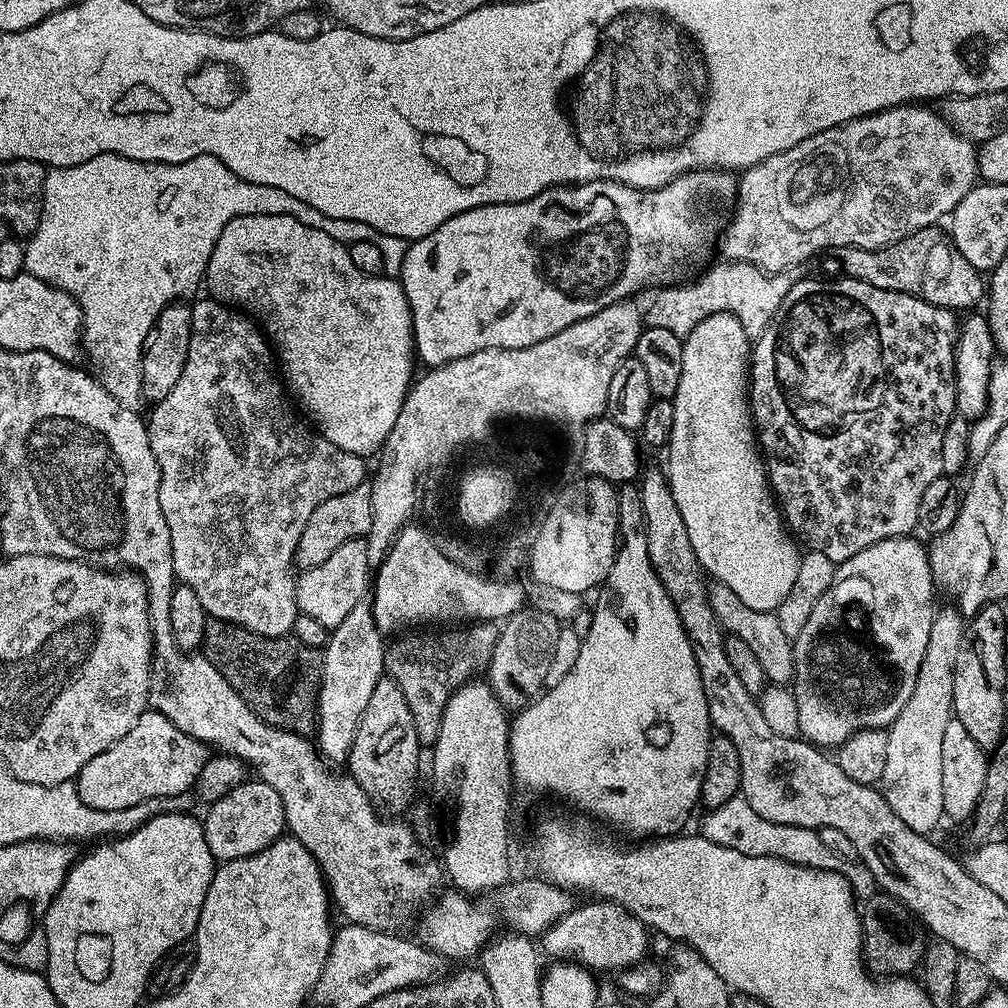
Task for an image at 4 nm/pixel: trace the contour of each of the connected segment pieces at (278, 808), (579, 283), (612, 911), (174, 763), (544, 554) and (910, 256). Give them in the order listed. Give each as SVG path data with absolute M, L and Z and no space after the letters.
M249 778L242 786L234 786L226 798L218 798L218 802L207 805L205 812L208 813L202 816L202 823L206 846L210 846L210 854L217 862L258 854L286 832L282 798L278 798L278 790L259 778Z
M694 170L685 173L677 180L672 180L666 186L655 190L645 190L642 188L631 188L628 184L619 184L616 180L591 180L585 184L559 184L556 188L547 188L542 194L538 194L529 200L523 200L517 204L487 204L486 206L478 206L474 210L466 210L462 214L458 214L454 218L450 218L446 222L442 222L442 226L438 226L438 230L434 230L430 235L423 236L420 240L413 240L408 244L408 252L405 254L405 261L400 267L399 282L404 287L404 293L408 299L410 306L410 314L412 315L412 342L414 345L414 356L417 361L420 360L424 366L428 368L437 368L443 364L454 362L458 358L466 358L470 354L478 354L478 350L483 348L525 348L526 346L534 346L538 342L542 342L546 338L554 338L554 334L558 334L562 330L566 330L570 326L574 326L574 322L582 322L586 318L590 318L594 314L598 314L602 310L606 310L606 306L614 306L619 300L626 300L635 297L635 292L639 290L643 284L652 284L655 280L660 280L663 276L668 276L675 270L676 264L680 264L683 260L692 258L711 246L712 242L717 241L719 232L725 227L726 221L729 219L730 213L734 208L734 201L738 195L738 184L734 179L733 173L728 170Z
M608 900L588 903L592 904L584 904L581 908L580 905L573 907L571 912L543 932L542 941L545 948L543 951L545 953L548 951L552 958L559 958L564 962L583 964L589 970L597 970L596 968L623 970L641 963L647 957L644 955L648 952L648 936L650 937L649 929L645 928L643 922L629 914L621 904L612 904Z
M145 710L138 722L130 726L130 734L118 738L114 746L82 766L74 783L86 806L94 806L94 810L126 810L126 806L138 806L138 802L150 798L180 796L187 788L189 791L198 774L202 774L209 755L209 745L178 730L170 718Z
M596 476L580 478L555 497L545 521L530 544L532 574L537 585L588 594L610 574L618 547L620 511L613 483Z
M939 227L923 228L917 232L911 232L906 238L902 238L896 244L890 244L886 248L842 248L839 249L840 264L844 267L845 277L870 282L870 286L881 288L882 290L894 290L895 292L905 292L911 296L922 298L939 308L950 308L961 310L972 310L976 303L983 301L986 296L986 280L981 273L976 271L962 254L952 245L947 231L939 232Z

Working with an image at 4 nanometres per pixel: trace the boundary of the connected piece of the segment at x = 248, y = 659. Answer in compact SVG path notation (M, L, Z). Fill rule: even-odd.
M209 619L208 629L204 632L202 654L238 690L238 694L254 710L258 718L276 728L308 730L318 724L318 705L320 703L320 674L324 667L324 658L319 648L311 648L302 641L287 636L263 636L251 632L241 624L231 624L229 620Z

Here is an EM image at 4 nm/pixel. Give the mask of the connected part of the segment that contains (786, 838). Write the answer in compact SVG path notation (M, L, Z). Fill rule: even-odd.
M743 794L730 798L723 806L707 809L700 820L699 835L718 846L738 850L738 854L751 856L773 856L779 860L789 860L791 864L805 864L807 868L821 868L842 874L850 882L852 894L857 901L869 900L874 895L874 881L870 870L855 859L840 859L833 855L829 847L822 842L817 829L802 826L786 826L762 818L754 811L754 806L746 802Z

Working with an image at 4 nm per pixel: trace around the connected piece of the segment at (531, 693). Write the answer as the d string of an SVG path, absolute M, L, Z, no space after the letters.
M525 606L520 611L503 621L502 627L496 633L494 654L490 658L486 672L490 677L492 693L500 700L500 704L512 714L528 707L546 688L546 670L550 670L550 658L554 658L554 646L558 642L558 634L562 627L561 621L543 613L531 606Z

